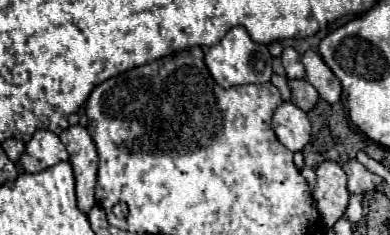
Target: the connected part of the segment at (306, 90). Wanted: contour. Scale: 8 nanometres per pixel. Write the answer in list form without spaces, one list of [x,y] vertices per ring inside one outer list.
[[[295,79],[295,81],[289,81],[289,87],[291,87],[291,95],[293,95],[293,103],[303,109],[303,111],[309,111],[313,109],[313,105],[317,103],[319,99],[319,93],[315,91],[315,87],[305,81],[305,79]]]

